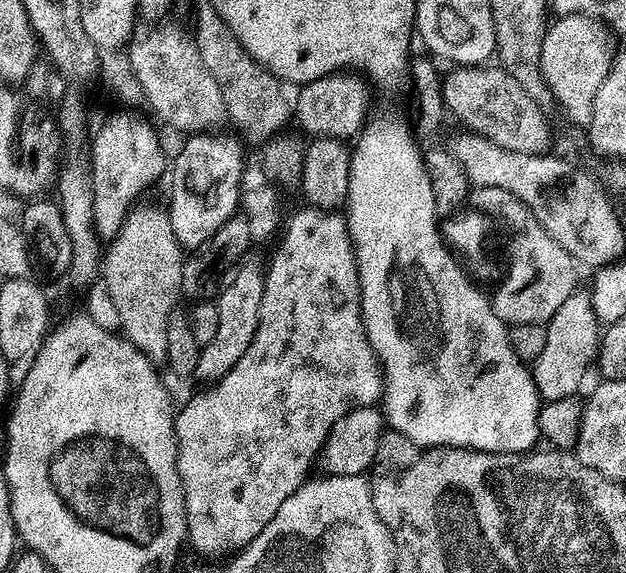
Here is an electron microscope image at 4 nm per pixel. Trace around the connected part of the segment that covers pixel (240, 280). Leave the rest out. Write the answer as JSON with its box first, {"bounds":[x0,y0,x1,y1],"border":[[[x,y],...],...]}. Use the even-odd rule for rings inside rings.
{"bounds":[194,260,266,382],"border":[[[248,260],[245,264],[237,263],[231,269],[232,277],[223,281],[219,289],[220,296],[215,297],[218,306],[218,331],[210,342],[202,345],[198,354],[197,368],[194,373],[195,379],[211,382],[220,380],[234,366],[238,366],[238,358],[250,350],[250,342],[254,342],[254,334],[258,330],[260,311],[262,310],[262,294],[264,293],[264,273],[266,271],[263,263],[256,260]],[[224,286],[224,289],[222,289]]]}

